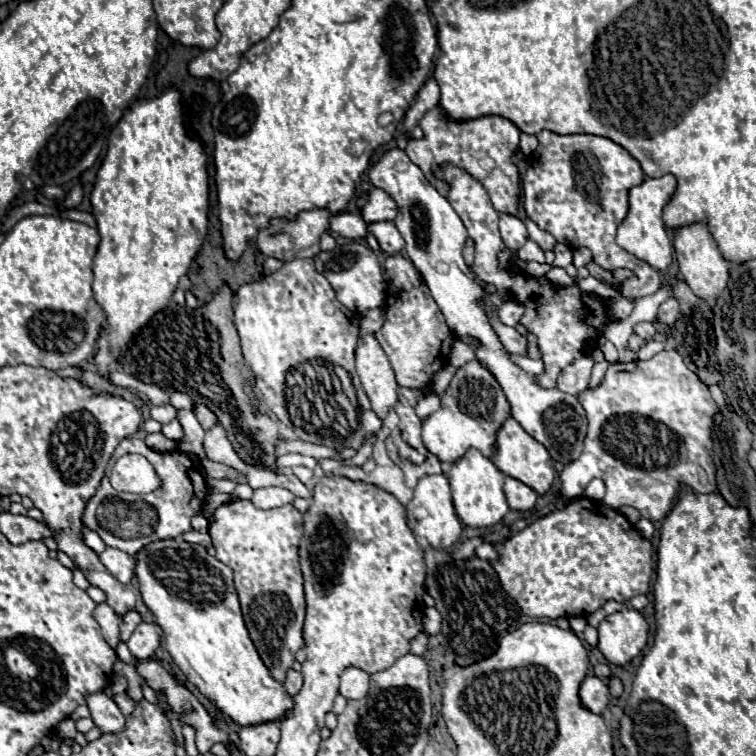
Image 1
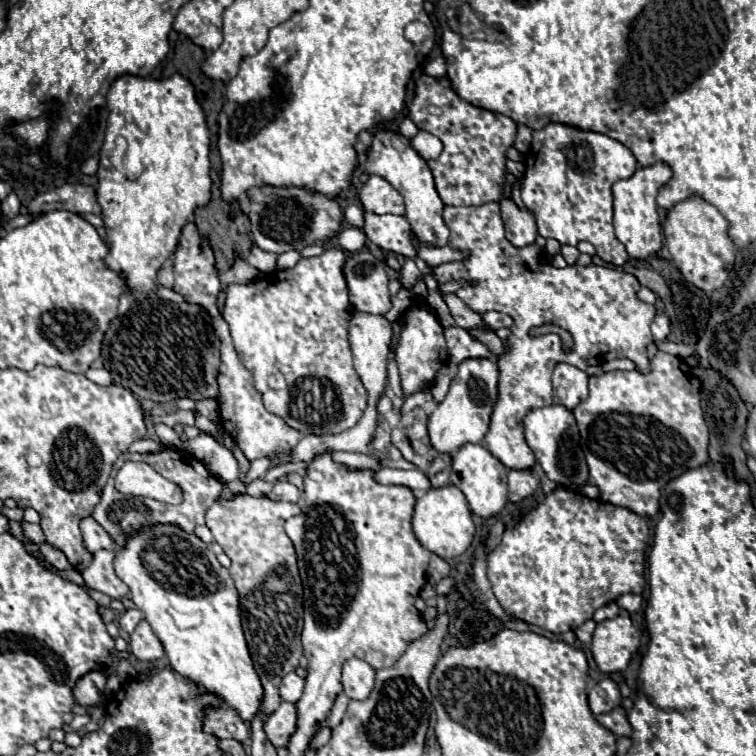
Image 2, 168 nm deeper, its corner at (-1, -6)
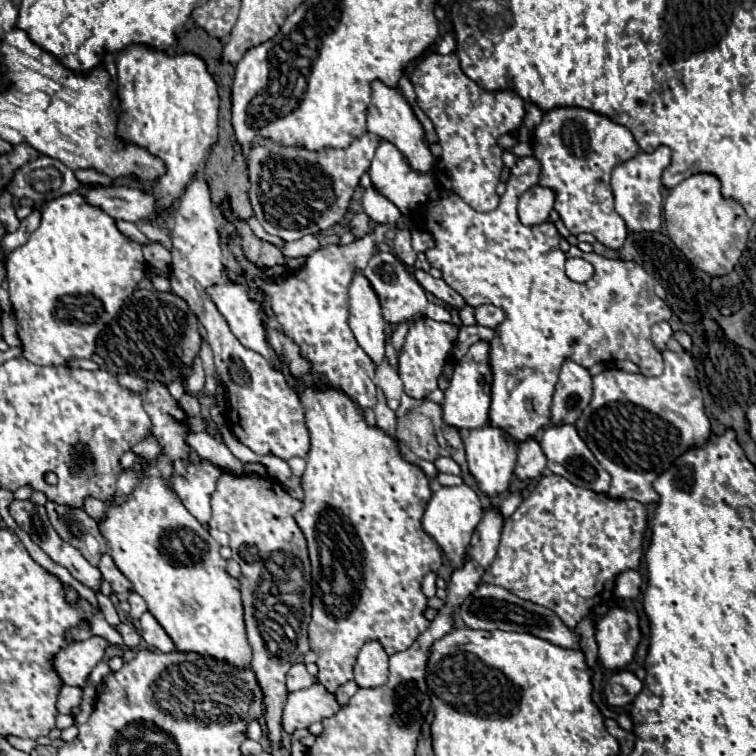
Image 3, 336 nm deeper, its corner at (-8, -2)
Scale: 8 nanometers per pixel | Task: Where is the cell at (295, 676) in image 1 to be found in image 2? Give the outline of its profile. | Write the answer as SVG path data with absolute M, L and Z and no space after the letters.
M290 672L280 682L280 696L286 702L298 702L304 690L304 678L300 678L296 672Z

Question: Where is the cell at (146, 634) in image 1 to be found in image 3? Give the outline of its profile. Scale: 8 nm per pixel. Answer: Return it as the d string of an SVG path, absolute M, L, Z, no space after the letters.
M145 612L141 616L139 624L141 624L141 636L143 636L143 640L147 642L149 648L155 648L159 652L171 652L171 650L175 650L173 640L167 636L167 632L161 628L161 624L149 612Z

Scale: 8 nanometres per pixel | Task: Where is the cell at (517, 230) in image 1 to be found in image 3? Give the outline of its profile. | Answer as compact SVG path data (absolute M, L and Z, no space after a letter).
M531 186L527 192L519 196L519 220L525 226L539 226L547 220L549 212L553 210L553 200L555 194L549 188L541 186Z

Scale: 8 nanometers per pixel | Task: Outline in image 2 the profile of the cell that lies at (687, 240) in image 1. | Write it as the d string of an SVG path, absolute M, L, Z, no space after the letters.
M692 194L690 198L678 202L666 212L664 220L666 248L682 276L694 286L702 288L704 292L712 292L724 286L724 282L728 280L726 270L732 270L734 266L736 246L728 236L728 226L730 226L728 220L698 194Z

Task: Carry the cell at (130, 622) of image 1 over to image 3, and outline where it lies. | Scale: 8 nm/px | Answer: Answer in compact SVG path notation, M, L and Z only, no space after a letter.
M131 592L131 594L129 594L129 604L131 604L129 614L131 614L131 618L133 618L133 620L139 620L139 618L141 618L141 614L143 614L143 612L147 612L147 604L145 604L145 600L143 600L139 594L135 594L135 592Z

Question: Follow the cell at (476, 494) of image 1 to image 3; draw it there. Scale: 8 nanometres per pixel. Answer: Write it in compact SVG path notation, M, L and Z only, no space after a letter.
M483 426L477 430L469 430L469 436L465 440L465 452L467 452L467 464L469 472L473 474L479 490L493 498L497 494L507 492L509 482L513 478L513 468L517 462L517 444L499 428Z

